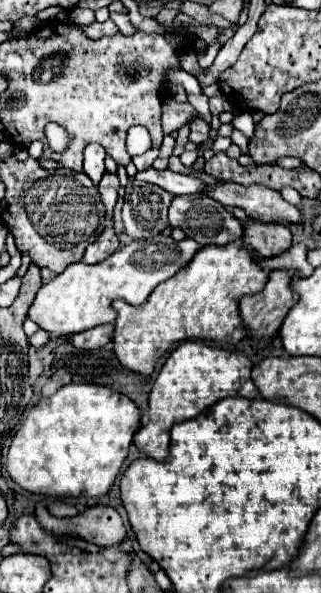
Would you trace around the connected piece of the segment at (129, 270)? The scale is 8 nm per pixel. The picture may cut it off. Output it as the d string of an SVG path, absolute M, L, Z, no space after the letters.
M160 235L152 241L132 241L130 245L118 249L114 255L96 265L72 263L64 273L56 275L52 281L44 283L34 303L28 309L28 319L32 319L40 329L48 331L50 337L68 337L96 325L114 323L117 312L112 307L114 299L124 299L132 305L142 305L154 287L170 277L174 277L200 249L192 239L174 243L170 237Z

